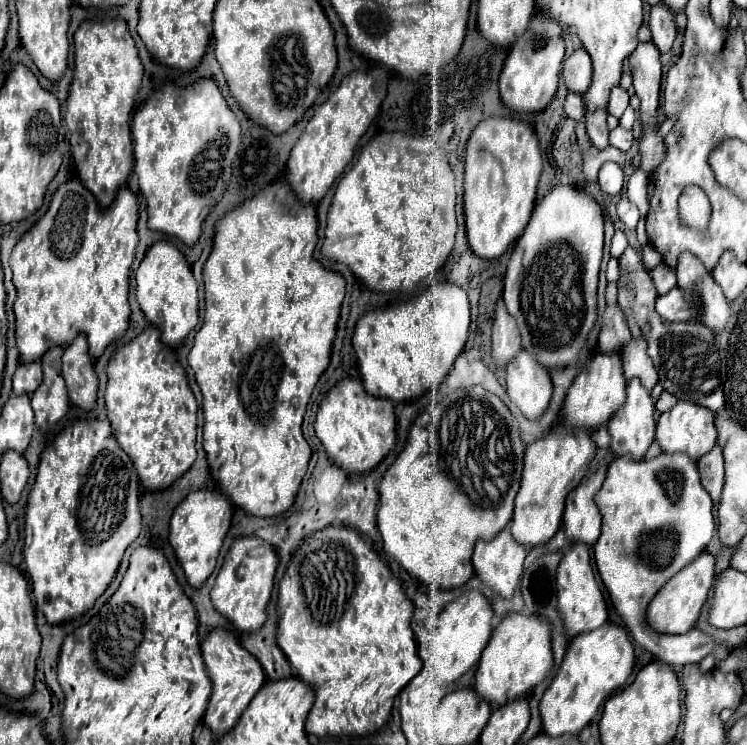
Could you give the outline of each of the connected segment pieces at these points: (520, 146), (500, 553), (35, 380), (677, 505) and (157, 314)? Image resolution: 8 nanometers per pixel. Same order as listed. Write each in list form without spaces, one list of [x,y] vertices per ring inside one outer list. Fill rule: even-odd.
[[[488,117],[478,123],[466,145],[464,171],[466,237],[474,255],[496,259],[522,235],[534,209],[540,171],[542,155],[530,125],[510,117]]]
[[[508,529],[494,539],[478,539],[474,545],[472,565],[476,575],[502,597],[512,597],[524,567],[526,547],[516,543]]]
[[[40,361],[20,363],[12,381],[14,381],[14,393],[34,393],[42,381]]]
[[[662,453],[650,461],[646,459],[634,461],[630,455],[622,455],[608,465],[606,479],[600,487],[600,493],[596,495],[596,505],[602,515],[602,533],[594,545],[596,569],[608,591],[610,603],[614,605],[616,613],[624,619],[632,639],[642,649],[650,651],[652,655],[656,655],[662,663],[670,667],[700,663],[714,649],[714,643],[706,633],[698,629],[690,629],[684,635],[660,635],[650,625],[646,625],[646,619],[644,619],[644,601],[650,601],[670,577],[674,577],[680,569],[692,563],[706,549],[706,545],[710,543],[714,535],[716,525],[714,525],[714,515],[712,515],[712,499],[700,485],[696,463],[682,453],[678,455]],[[658,545],[670,545],[670,549],[660,553]]]
[[[166,241],[154,243],[136,269],[136,299],[146,319],[162,331],[162,341],[178,347],[198,323],[198,285],[184,255]]]

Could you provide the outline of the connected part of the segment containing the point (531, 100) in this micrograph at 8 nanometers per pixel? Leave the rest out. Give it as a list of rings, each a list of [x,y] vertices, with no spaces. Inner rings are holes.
[[[536,13],[526,29],[526,35],[520,37],[504,61],[500,73],[500,97],[502,103],[514,111],[536,113],[542,111],[554,97],[560,81],[560,69],[564,61],[564,39],[562,27],[544,13]]]

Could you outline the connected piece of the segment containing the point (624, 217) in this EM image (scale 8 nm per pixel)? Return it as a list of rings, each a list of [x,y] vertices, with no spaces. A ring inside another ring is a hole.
[[[620,201],[616,205],[616,209],[618,209],[618,219],[626,225],[626,229],[636,229],[636,223],[640,219],[638,209],[632,203],[628,203],[628,201]]]

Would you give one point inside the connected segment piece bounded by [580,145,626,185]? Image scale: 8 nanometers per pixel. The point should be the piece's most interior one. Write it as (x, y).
(592, 159)

